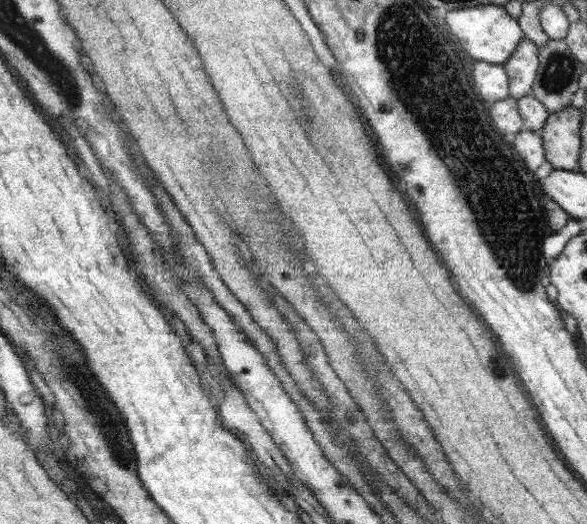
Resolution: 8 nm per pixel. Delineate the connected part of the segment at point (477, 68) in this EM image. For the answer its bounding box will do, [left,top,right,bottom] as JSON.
[471,61,508,105]

